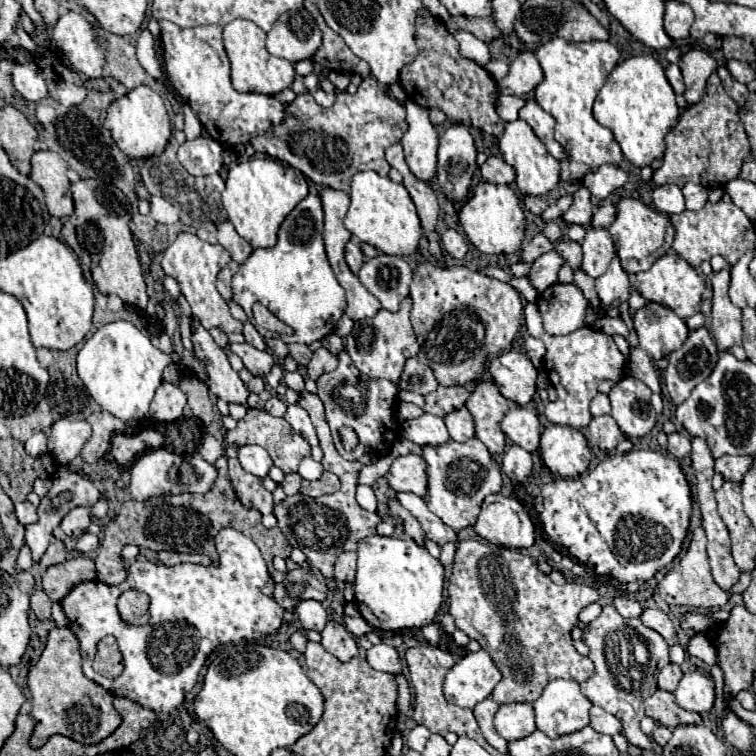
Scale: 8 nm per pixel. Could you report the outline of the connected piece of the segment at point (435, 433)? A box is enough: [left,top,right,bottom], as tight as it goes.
[403,414,449,446]

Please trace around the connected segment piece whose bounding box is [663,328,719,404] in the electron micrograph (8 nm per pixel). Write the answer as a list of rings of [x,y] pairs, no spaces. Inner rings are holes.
[[[707,328],[693,330],[679,352],[681,360],[677,360],[677,350],[671,352],[669,364],[663,372],[663,380],[673,404],[687,400],[691,390],[713,372],[719,360],[717,344]]]

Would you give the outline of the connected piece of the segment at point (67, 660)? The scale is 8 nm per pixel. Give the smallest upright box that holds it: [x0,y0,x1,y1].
[27,628,121,748]

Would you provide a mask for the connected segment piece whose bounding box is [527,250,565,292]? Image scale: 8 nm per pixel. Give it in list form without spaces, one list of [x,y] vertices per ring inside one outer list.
[[[555,250],[545,252],[543,256],[539,256],[539,258],[533,262],[533,266],[531,266],[529,274],[527,274],[531,286],[533,286],[535,290],[543,292],[543,290],[549,288],[551,284],[555,284],[555,282],[557,282],[557,272],[559,272],[559,268],[561,268],[563,264],[565,264],[565,260],[563,260]]]

